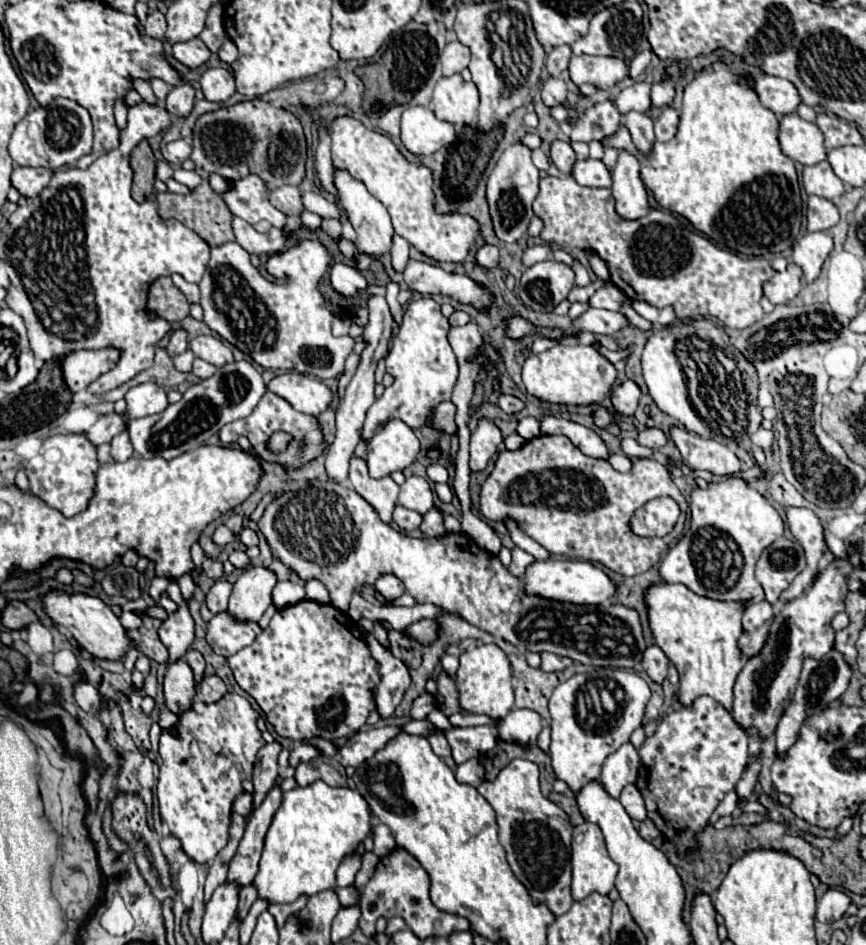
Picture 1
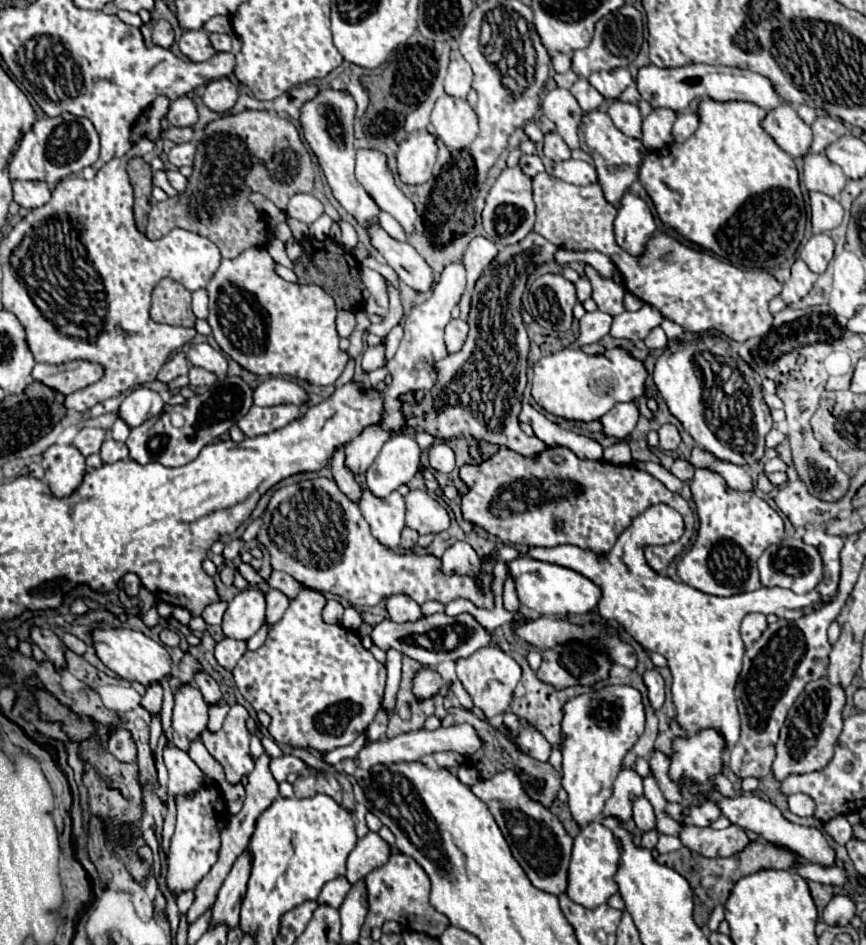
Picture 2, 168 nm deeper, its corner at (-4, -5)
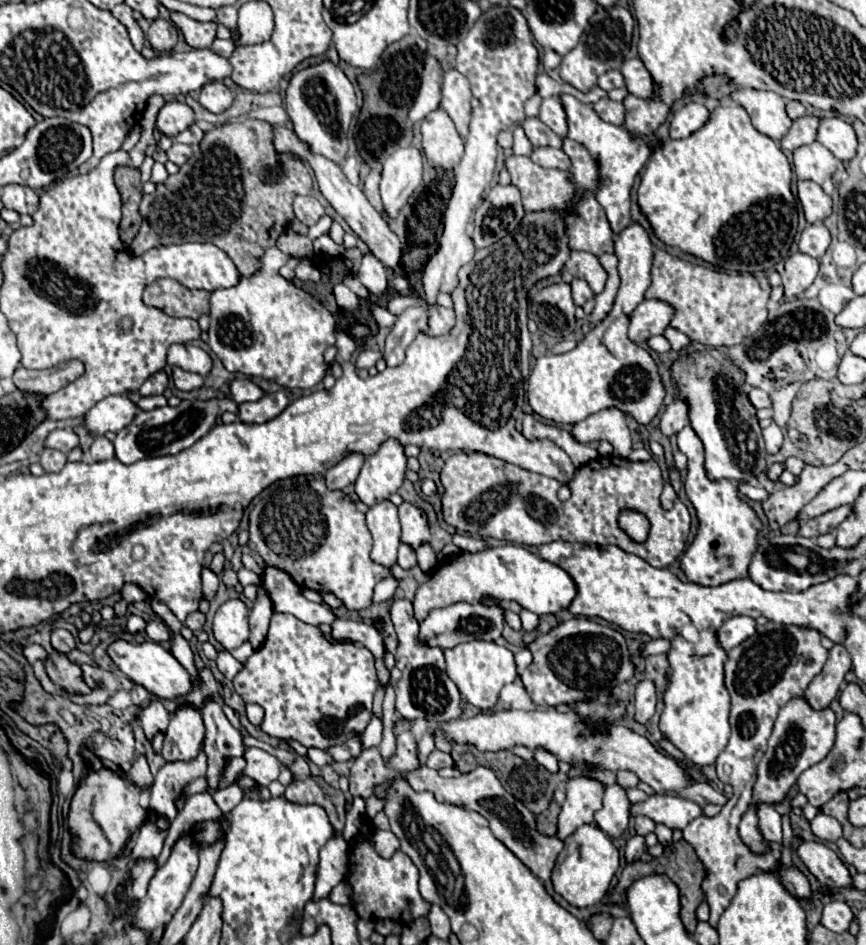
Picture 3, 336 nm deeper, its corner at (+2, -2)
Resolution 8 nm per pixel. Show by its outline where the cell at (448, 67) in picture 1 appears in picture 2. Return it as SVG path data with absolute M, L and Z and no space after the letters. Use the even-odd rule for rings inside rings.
M454 59L448 65L448 75L444 79L444 91L454 97L466 97L472 85L472 71L464 59Z

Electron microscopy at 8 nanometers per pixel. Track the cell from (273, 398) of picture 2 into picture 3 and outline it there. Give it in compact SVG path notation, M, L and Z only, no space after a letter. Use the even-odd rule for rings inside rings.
M234 378L230 382L230 394L232 398L242 404L242 402L254 402L254 400L260 400L262 396L262 390L248 378Z

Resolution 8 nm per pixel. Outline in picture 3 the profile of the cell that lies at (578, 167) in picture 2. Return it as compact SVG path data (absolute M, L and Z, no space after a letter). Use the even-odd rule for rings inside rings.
M534 148L530 154L530 160L534 164L540 164L542 168L560 168L560 170L568 170L570 168L570 160L564 154L564 150L558 148Z

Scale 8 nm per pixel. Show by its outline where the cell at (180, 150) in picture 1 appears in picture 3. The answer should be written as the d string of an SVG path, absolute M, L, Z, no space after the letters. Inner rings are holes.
M174 142L172 148L166 152L168 154L168 160L174 162L176 166L182 166L190 156L192 156L192 148L188 144L180 144L180 142Z

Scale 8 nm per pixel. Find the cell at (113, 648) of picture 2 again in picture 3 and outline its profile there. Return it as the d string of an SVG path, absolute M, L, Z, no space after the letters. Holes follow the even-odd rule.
M124 640L114 642L108 646L108 654L114 660L114 664L130 678L134 684L142 684L146 690L150 690L154 696L164 700L174 700L178 696L184 696L192 692L192 678L186 672L186 668L160 644L156 642L144 642L144 644L130 644Z

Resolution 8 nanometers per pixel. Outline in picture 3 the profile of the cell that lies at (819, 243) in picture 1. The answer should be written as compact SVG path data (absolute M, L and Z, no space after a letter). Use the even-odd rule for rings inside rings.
M824 222L808 224L800 236L800 252L822 258L826 248L830 246L830 232Z

